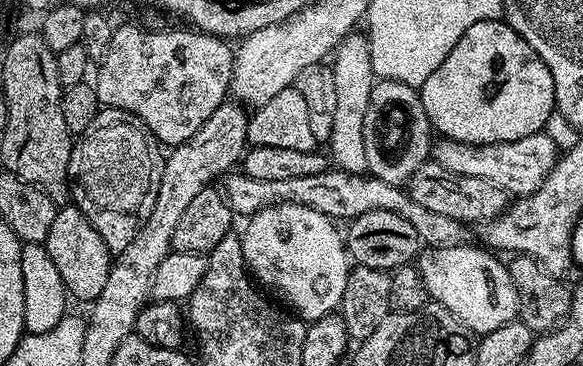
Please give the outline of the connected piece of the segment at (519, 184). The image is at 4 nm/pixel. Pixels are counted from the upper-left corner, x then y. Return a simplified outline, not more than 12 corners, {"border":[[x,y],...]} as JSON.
{"border":[[547,131],[514,142],[437,139],[431,159],[509,197],[542,186],[558,159]]}

